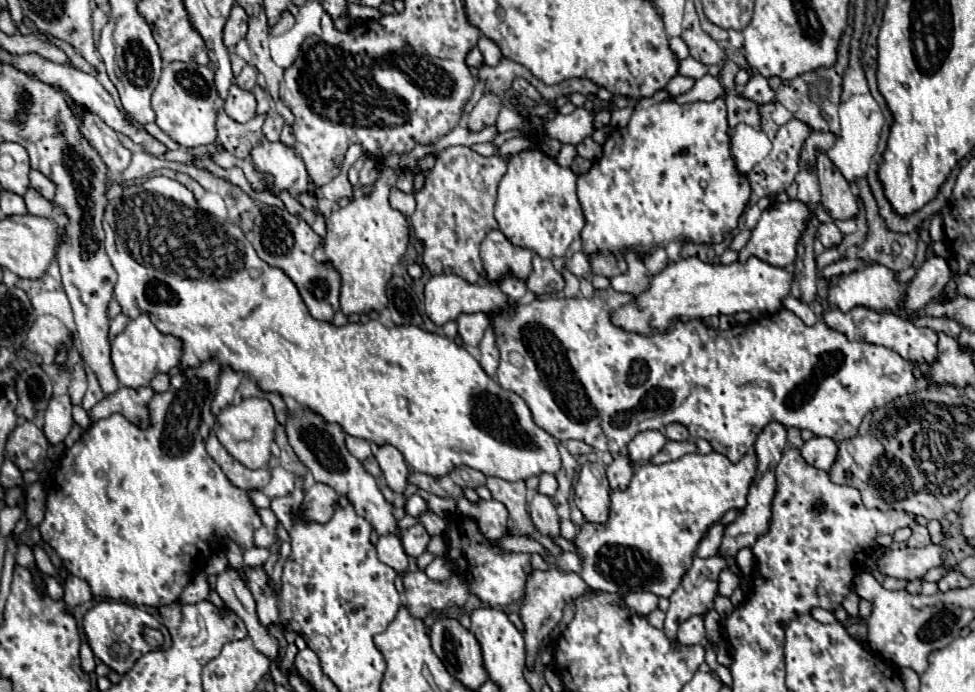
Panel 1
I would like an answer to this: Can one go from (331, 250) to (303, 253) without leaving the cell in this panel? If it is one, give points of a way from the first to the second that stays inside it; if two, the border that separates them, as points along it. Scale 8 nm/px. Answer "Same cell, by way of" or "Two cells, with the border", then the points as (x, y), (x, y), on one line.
Two cells, with the border (324, 237), (323, 245), (319, 246), (318, 250), (315, 250), (314, 257), (319, 262), (328, 261), (341, 275), (340, 310)

